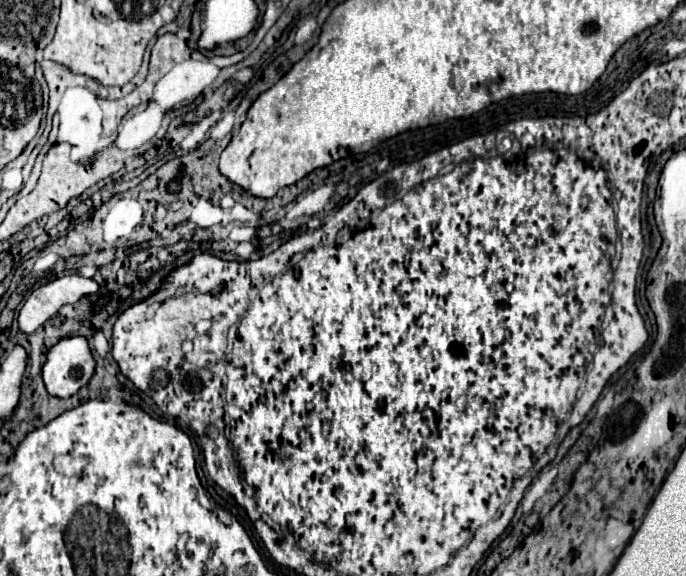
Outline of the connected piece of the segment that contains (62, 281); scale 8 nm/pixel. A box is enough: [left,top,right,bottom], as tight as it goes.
[18,274,100,332]

